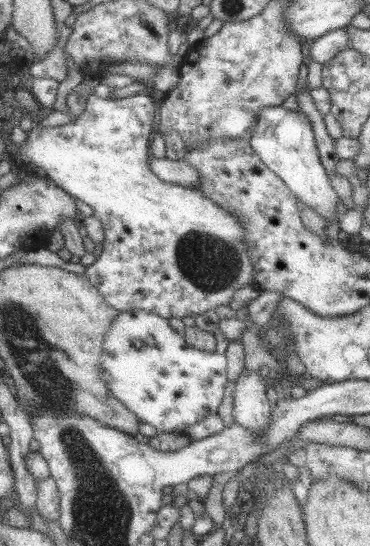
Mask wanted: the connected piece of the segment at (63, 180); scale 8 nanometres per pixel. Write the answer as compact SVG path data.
M151 91L120 99L103 99L97 97L97 95L91 95L91 97L87 99L86 110L83 111L82 115L72 118L71 122L67 125L61 125L60 127L42 127L37 122L34 122L31 131L27 133L28 137L25 139L25 143L18 146L19 151L17 156L27 165L33 167L37 172L46 175L53 182L57 182L59 187L62 187L65 191L89 205L94 211L93 215L103 222L106 239L102 247L102 253L96 258L93 264L85 267L84 274L95 287L99 288L99 291L102 291L107 303L110 303L111 307L115 307L115 309L118 309L120 312L144 309L149 313L156 313L167 319L169 319L169 317L171 317L171 319L173 319L173 317L179 319L185 319L185 317L195 318L197 315L207 313L209 309L214 310L217 309L217 307L223 307L223 305L231 307L236 291L240 291L240 289L244 289L244 287L248 287L248 285L253 285L255 279L255 264L251 259L249 245L245 243L247 231L245 231L245 227L243 227L244 223L242 219L239 219L238 215L235 215L227 208L221 207L219 202L205 195L204 191L199 188L167 183L167 181L159 179L159 177L153 173L153 169L151 169L151 165L149 165L149 159L151 157L152 137L156 131L159 118L159 107L160 102Z

